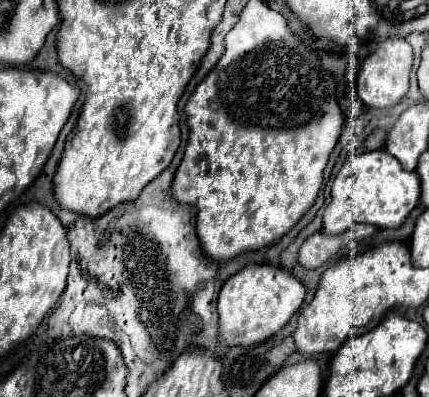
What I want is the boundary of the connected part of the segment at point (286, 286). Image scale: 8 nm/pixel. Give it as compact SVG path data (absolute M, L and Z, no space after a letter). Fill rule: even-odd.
M247 264L219 292L219 334L229 346L253 346L279 332L305 300L305 286L285 268Z

